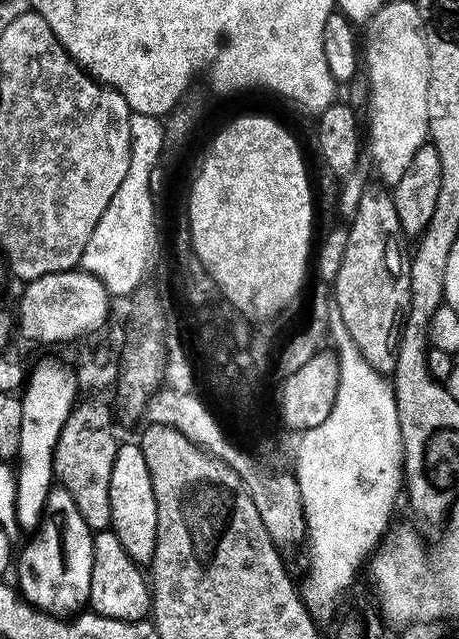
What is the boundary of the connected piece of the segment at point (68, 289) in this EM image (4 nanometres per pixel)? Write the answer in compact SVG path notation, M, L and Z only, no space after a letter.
M76 270L49 274L26 285L23 301L17 311L17 328L35 344L67 344L79 340L107 324L107 315L113 312L113 300L102 281L90 273Z

